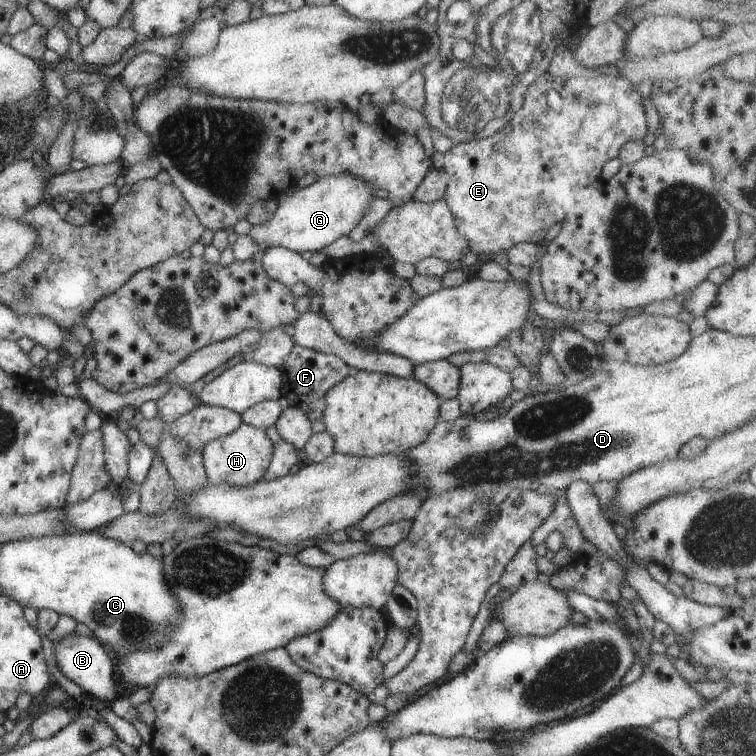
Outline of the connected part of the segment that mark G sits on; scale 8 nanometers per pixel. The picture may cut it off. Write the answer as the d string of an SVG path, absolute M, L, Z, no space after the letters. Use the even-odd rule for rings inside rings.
M341 172L341 174L335 174L335 176L323 176L307 187L295 190L293 194L285 196L281 202L276 204L269 220L261 222L261 224L251 225L248 235L258 248L263 248L263 250L271 247L283 247L296 254L305 252L305 250L319 252L321 248L335 242L335 239L338 239L339 236L347 236L355 228L355 224L361 220L367 204L371 204L371 202L373 202L371 188L361 178L347 176L347 172Z

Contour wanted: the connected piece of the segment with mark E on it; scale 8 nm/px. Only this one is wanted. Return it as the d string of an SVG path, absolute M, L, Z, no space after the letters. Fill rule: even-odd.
M547 72L531 82L523 98L523 106L501 130L485 138L455 143L443 155L442 169L448 181L442 200L455 218L457 232L467 240L468 250L477 256L496 255L521 242L537 245L549 226L567 216L579 190L600 178L601 166L617 158L625 142L647 134L642 97L636 86L624 78L601 73L591 74L591 78L553 77ZM547 90L559 94L559 110L547 105Z

